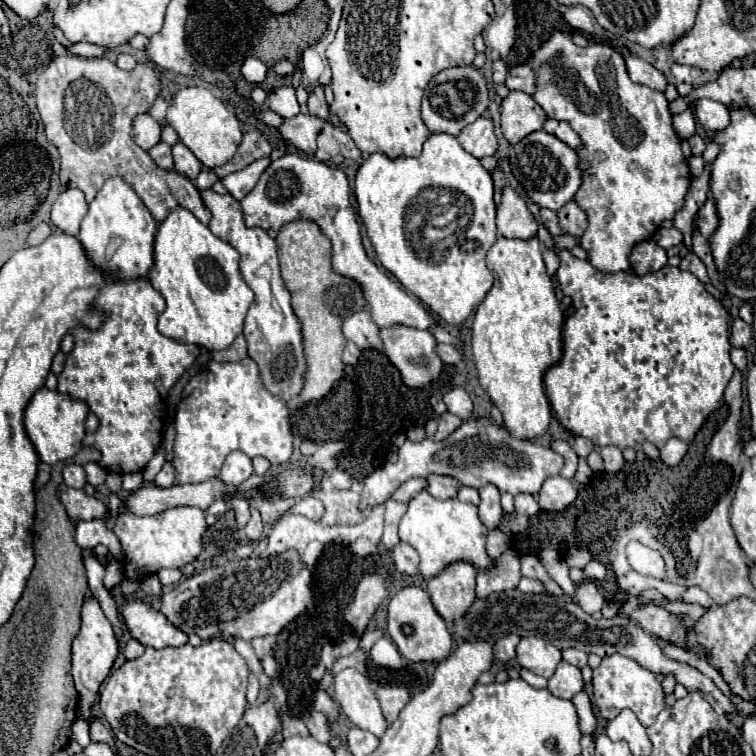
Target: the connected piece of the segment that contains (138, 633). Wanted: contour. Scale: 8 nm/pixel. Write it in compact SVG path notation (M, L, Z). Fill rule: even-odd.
M131 599L123 607L123 619L129 633L143 643L145 647L165 649L165 647L181 647L187 643L187 635L175 629L165 615L151 609L141 599Z

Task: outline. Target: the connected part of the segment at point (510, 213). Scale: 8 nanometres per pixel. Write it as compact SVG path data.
M505 187L497 209L497 231L507 239L533 239L539 225L515 189Z

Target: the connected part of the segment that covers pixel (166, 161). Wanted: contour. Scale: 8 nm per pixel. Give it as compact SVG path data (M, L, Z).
M157 143L155 147L151 147L149 157L155 161L157 167L161 169L173 169L173 157L171 157L171 147L167 143Z

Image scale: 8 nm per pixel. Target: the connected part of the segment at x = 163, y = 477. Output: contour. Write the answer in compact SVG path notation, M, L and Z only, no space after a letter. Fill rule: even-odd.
M167 461L167 463L163 465L163 469L157 473L157 477L155 477L153 483L155 483L157 487L171 487L171 485L173 485L173 477L175 477L175 475L173 475L173 465Z

